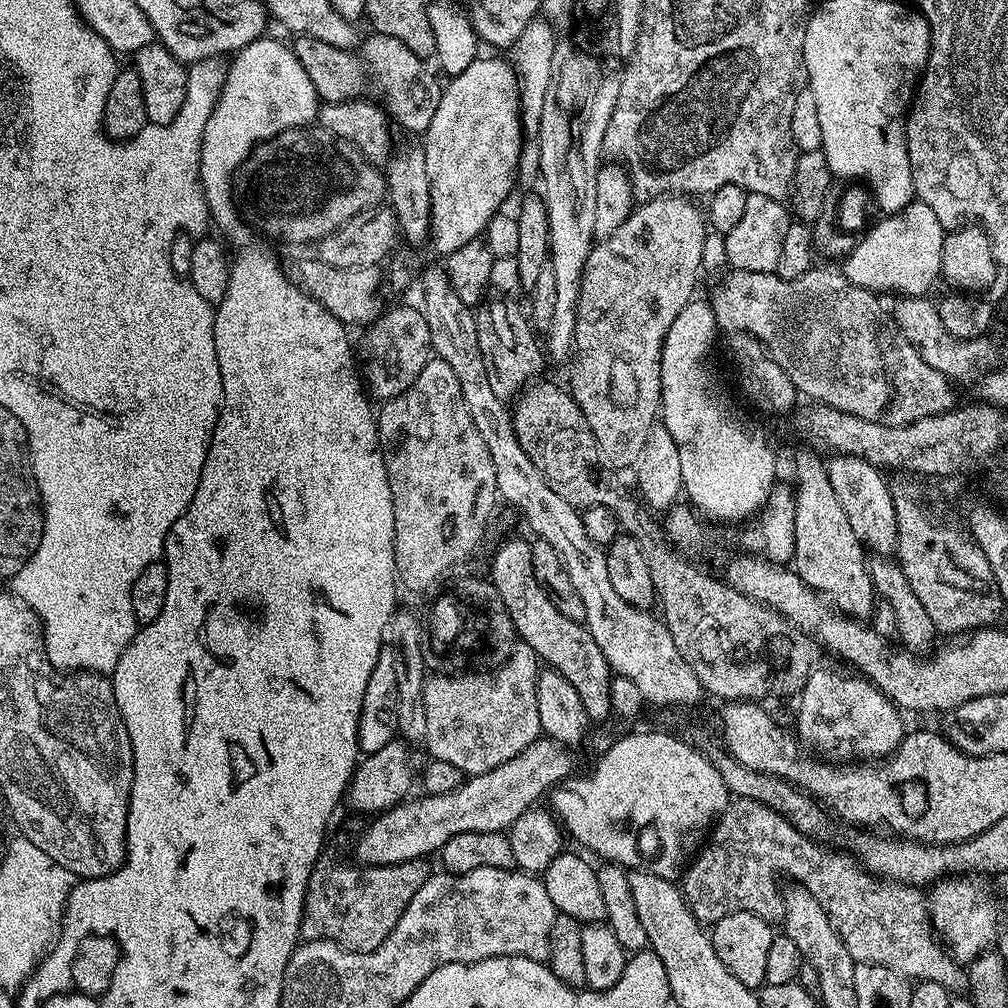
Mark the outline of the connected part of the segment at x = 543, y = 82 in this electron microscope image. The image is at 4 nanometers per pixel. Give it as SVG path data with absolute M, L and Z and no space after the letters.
M537 18L527 24L526 30L522 30L518 42L513 44L512 57L519 82L520 96L520 126L525 144L520 149L519 166L517 168L517 179L521 185L533 184L539 179L540 174L540 152L537 138L540 132L540 121L544 107L544 96L548 90L552 72L552 55L558 43L557 36L549 25L547 19Z

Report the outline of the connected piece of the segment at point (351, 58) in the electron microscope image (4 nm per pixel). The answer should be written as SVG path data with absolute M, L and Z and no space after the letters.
M375 34L369 37L359 45L358 51L330 46L330 42L322 42L322 38L302 35L297 35L290 47L298 62L302 62L306 74L310 74L310 82L314 82L317 97L324 104L363 97L367 93L364 91L373 84L387 115L408 131L422 134L430 126L434 110L438 110L442 84L436 81L437 73L432 73L429 65L414 54L414 50L398 42L398 38Z

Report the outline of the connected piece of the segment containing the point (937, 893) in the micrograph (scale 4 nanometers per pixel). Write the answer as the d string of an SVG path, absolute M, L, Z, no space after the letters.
M960 874L955 878L937 880L927 893L928 919L939 939L957 961L971 962L989 951L1000 932L1000 908L990 893L985 892L979 879Z

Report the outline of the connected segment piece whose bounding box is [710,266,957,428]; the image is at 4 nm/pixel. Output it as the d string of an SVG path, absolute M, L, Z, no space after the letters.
M813 266L809 272L793 280L785 280L776 272L728 270L724 276L724 281L713 290L712 297L710 297L717 329L724 334L743 334L759 340L774 363L782 366L782 370L786 370L786 378L790 378L790 382L794 382L797 393L801 397L809 396L812 402L816 404L825 404L834 410L842 410L846 414L854 414L863 420L878 422L891 428L913 424L922 418L939 416L941 412L951 412L957 403L956 392L952 389L954 387L953 381L949 377L943 376L938 370L934 370L934 366L922 362L922 354L918 354L918 350L914 350L914 346L910 346L910 342L900 333L900 328L897 327L895 319L889 313L888 316L884 313L880 300L881 297L877 293L866 290L862 286L854 286L854 282L845 278L839 267L820 268L820 266Z

